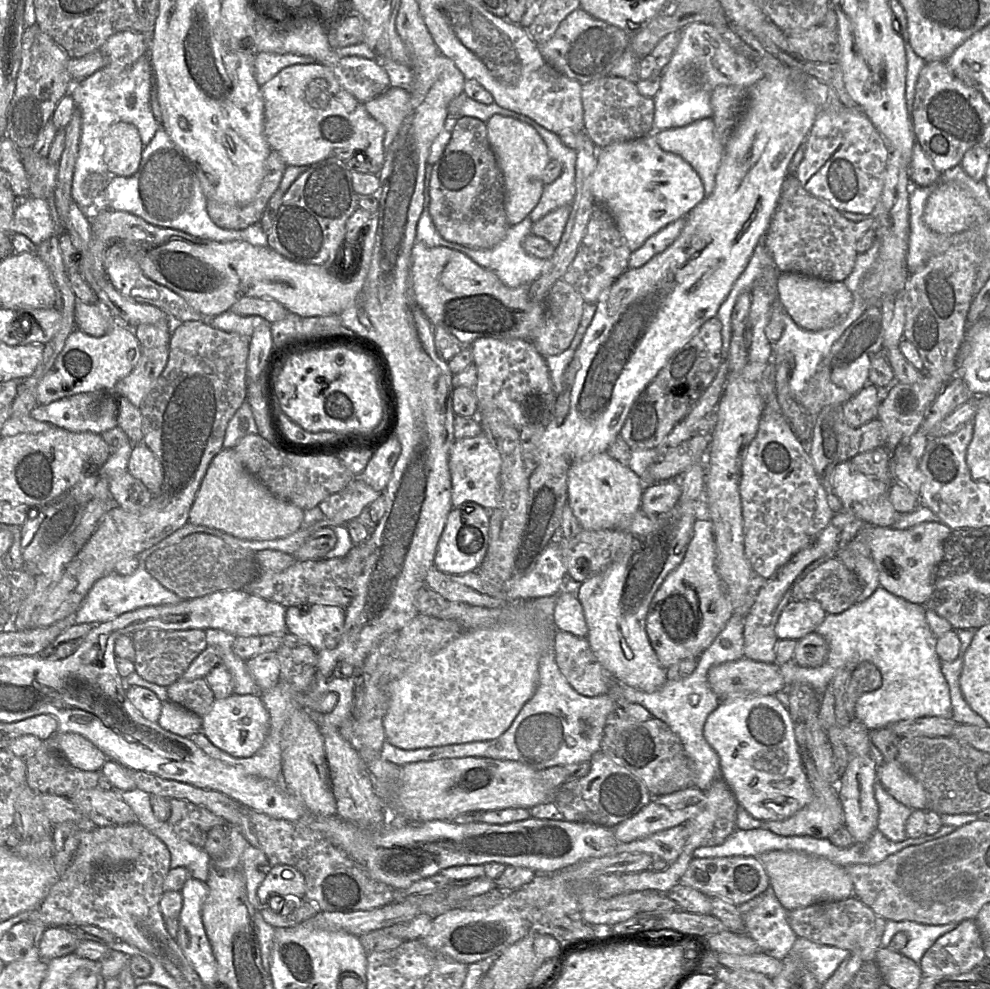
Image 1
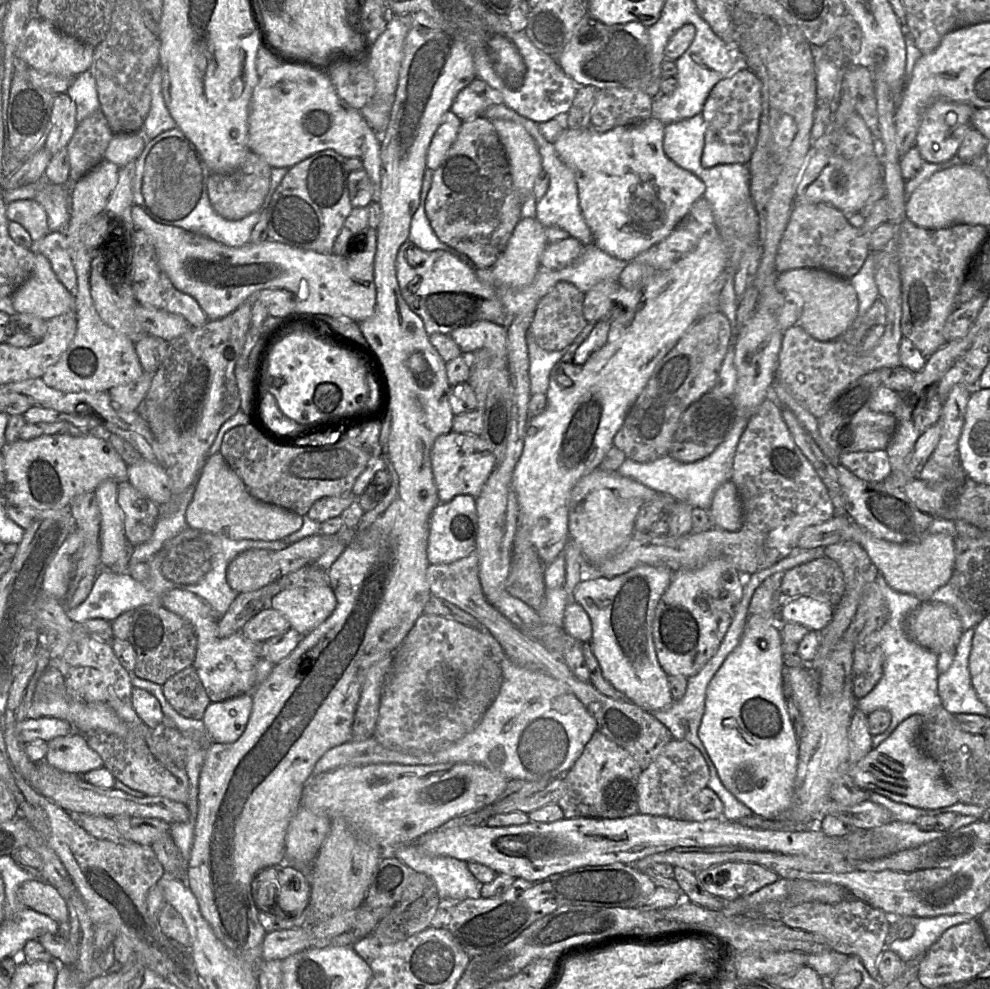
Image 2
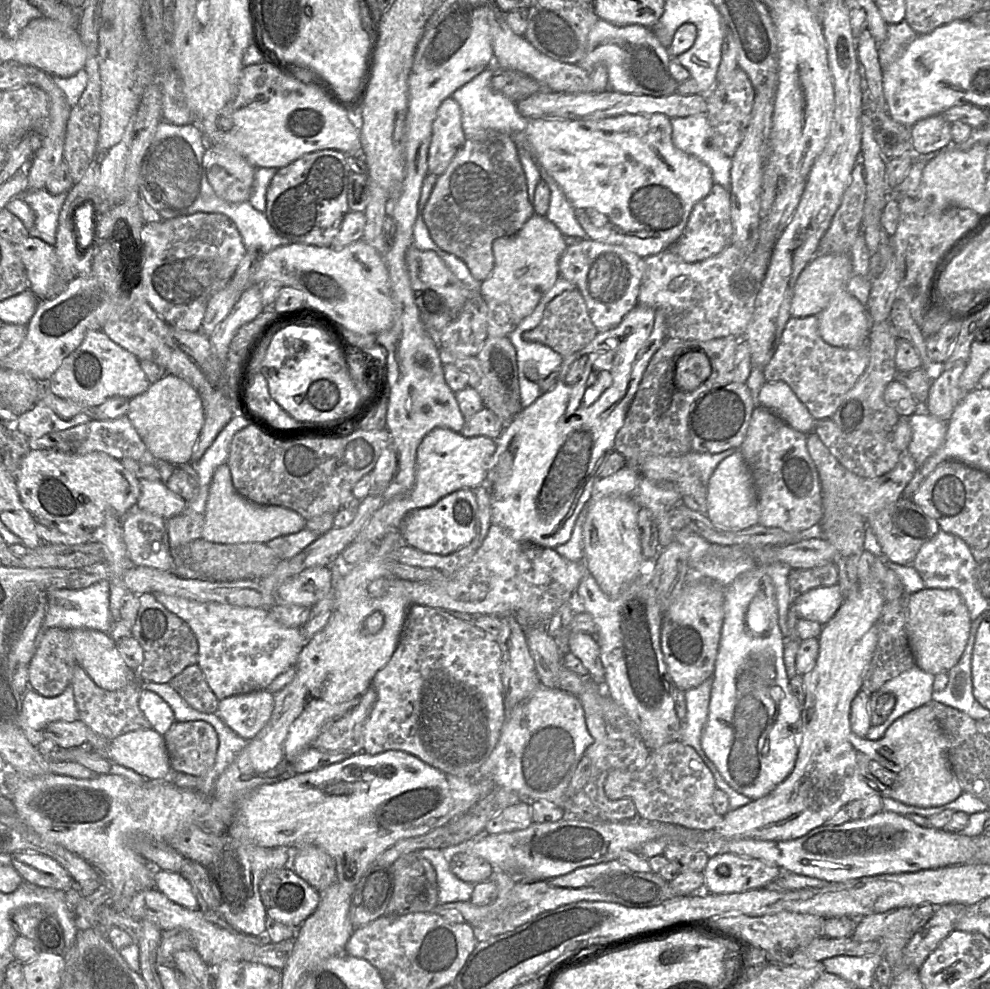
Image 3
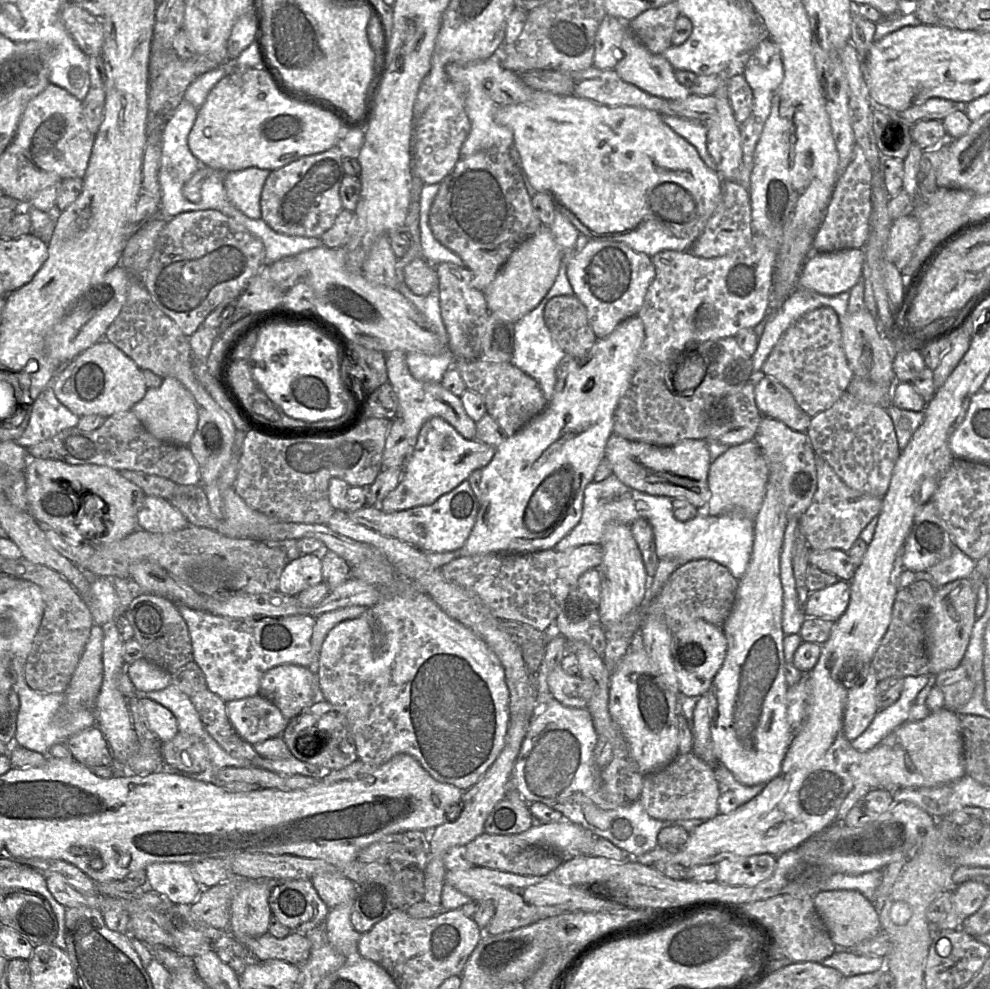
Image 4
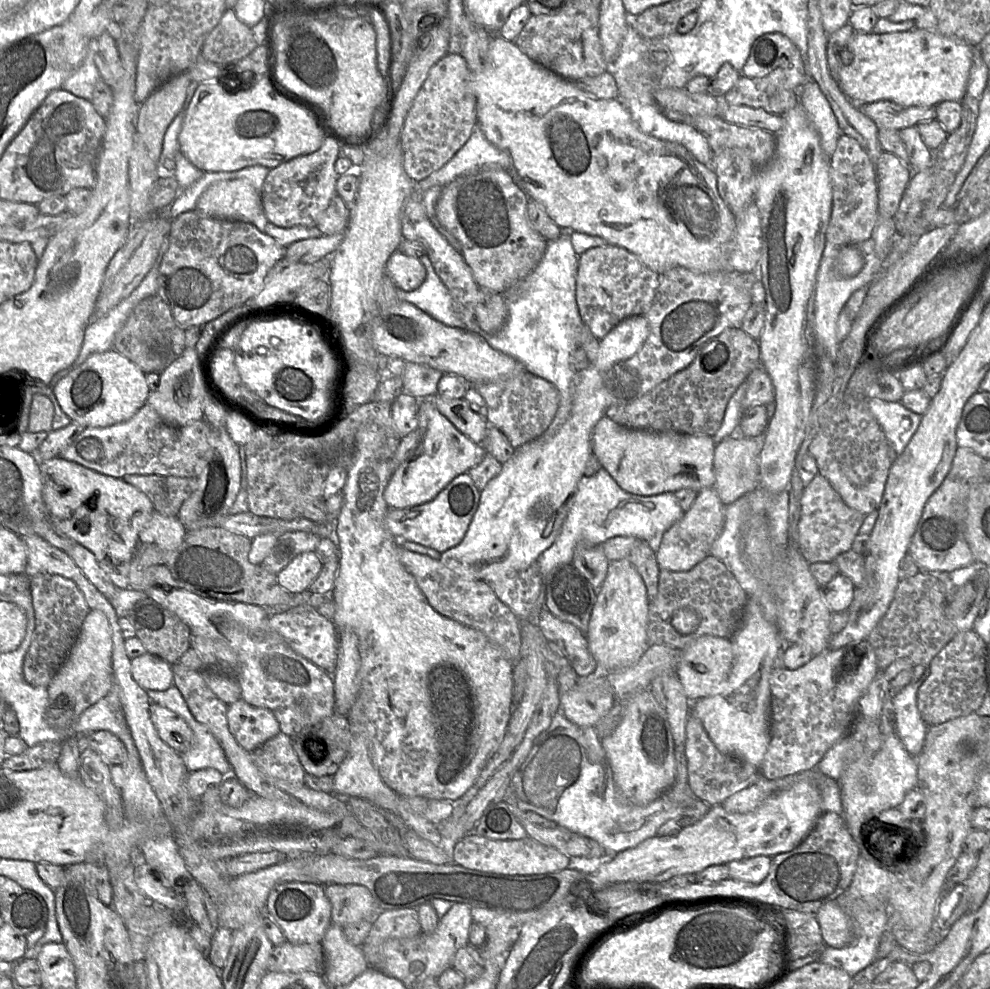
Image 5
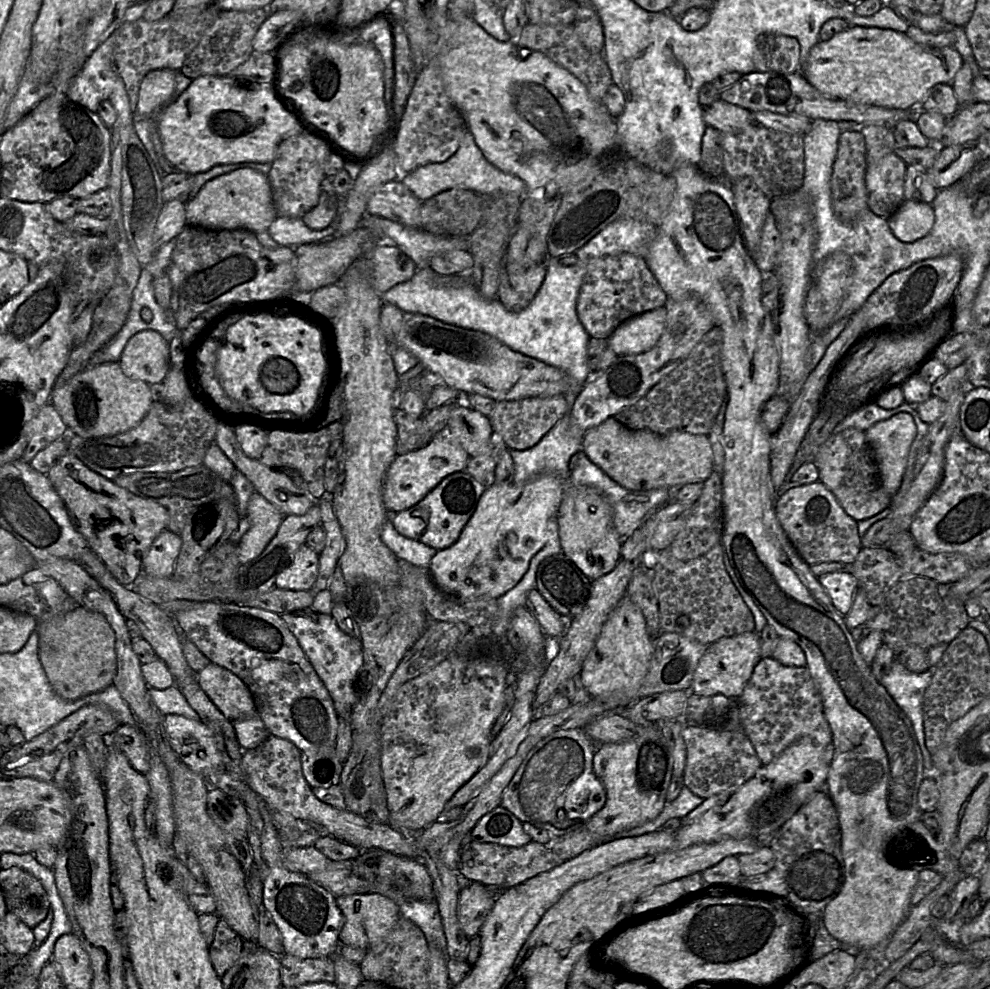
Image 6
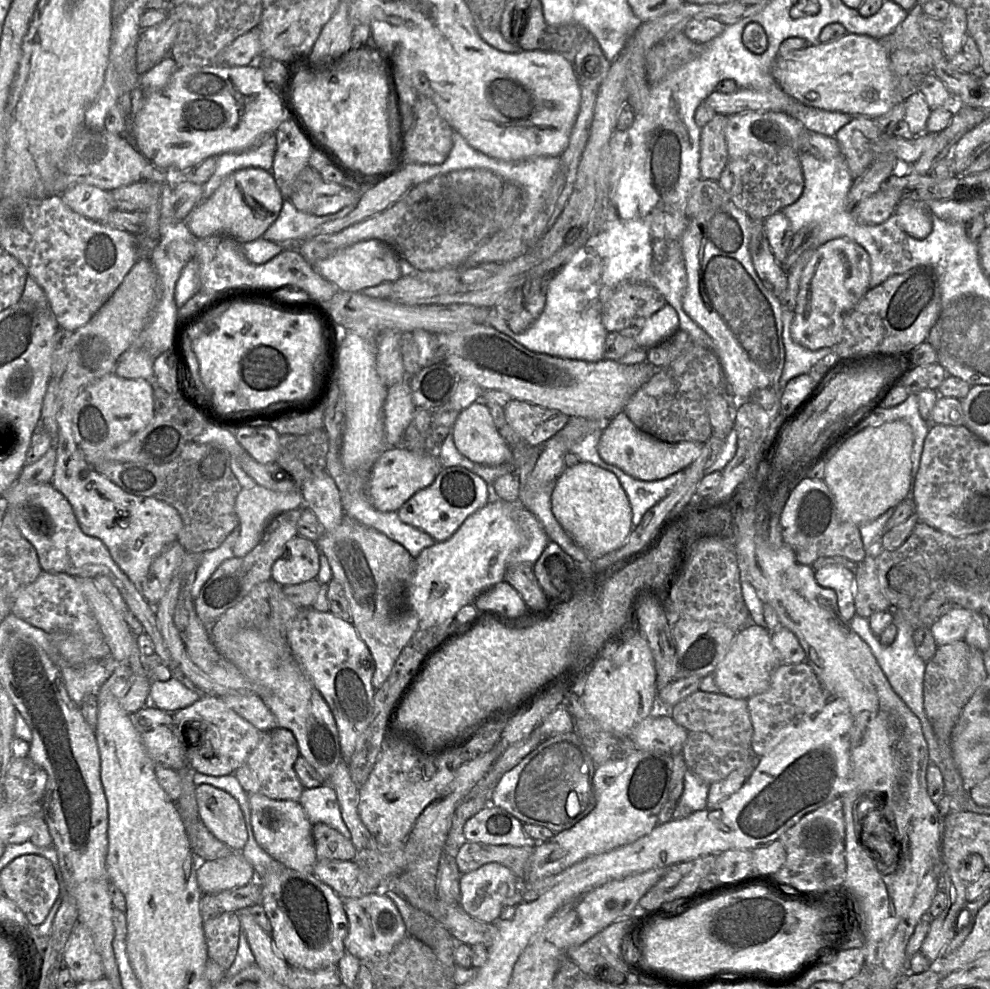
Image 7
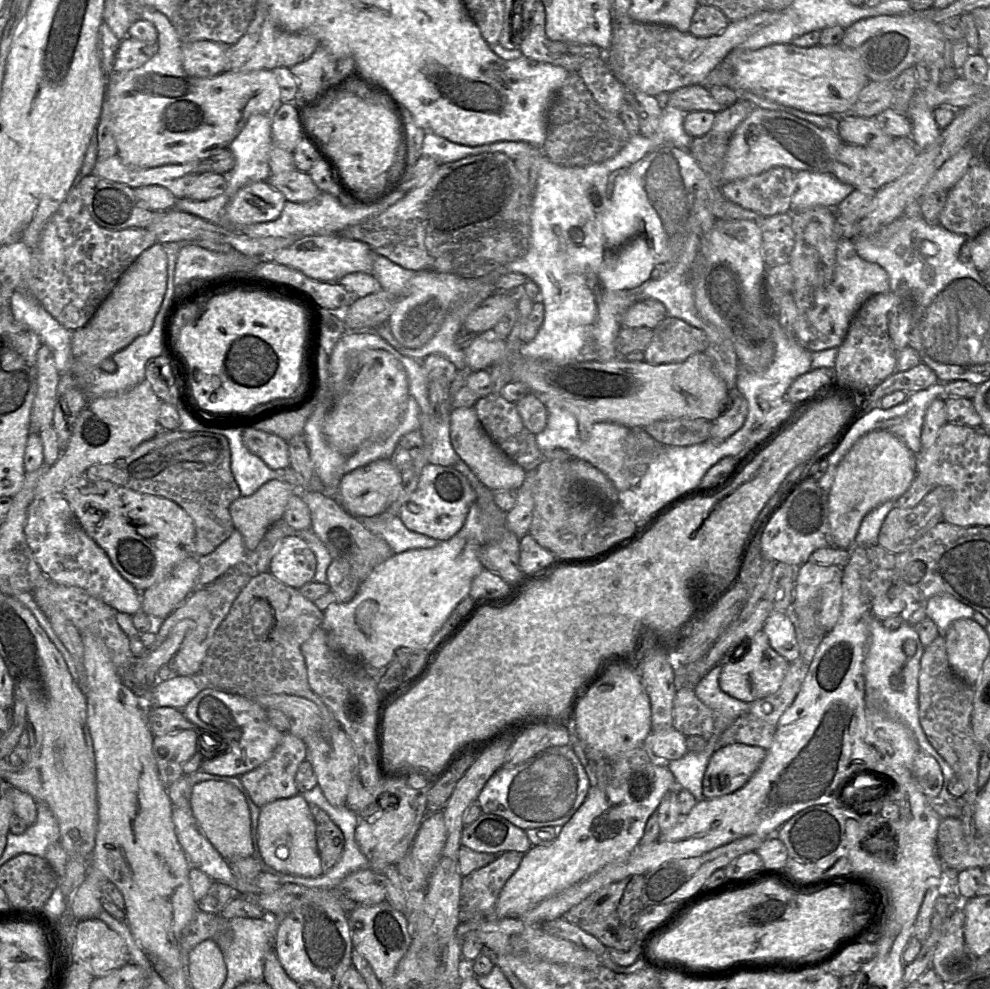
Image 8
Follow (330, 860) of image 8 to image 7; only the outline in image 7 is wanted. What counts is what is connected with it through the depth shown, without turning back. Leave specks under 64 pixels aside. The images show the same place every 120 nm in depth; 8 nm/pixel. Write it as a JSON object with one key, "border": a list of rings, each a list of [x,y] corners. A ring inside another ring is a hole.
{"border":[[[324,823],[312,827],[317,860],[353,861],[357,851],[352,840]]]}

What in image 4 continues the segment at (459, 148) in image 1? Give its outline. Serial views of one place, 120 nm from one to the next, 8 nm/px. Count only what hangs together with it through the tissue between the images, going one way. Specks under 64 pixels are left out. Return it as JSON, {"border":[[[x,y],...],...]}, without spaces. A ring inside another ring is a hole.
{"border":[[[491,147],[475,152],[469,156],[461,157],[455,164],[452,171],[440,183],[439,191],[432,203],[429,214],[429,223],[435,238],[445,247],[456,253],[465,266],[471,271],[473,277],[473,285],[482,292],[492,283],[497,273],[506,263],[512,252],[527,238],[532,236],[541,226],[539,218],[536,216],[532,205],[531,197],[528,195],[519,168],[510,156],[510,149],[504,147]]]}

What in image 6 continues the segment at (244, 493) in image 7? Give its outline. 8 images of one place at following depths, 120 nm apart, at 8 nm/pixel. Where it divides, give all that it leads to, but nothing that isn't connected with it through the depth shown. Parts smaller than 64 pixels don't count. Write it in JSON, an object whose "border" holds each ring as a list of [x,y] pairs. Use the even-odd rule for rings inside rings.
{"border":[[[253,492],[246,512],[250,527],[237,544],[241,563],[255,559],[263,552],[276,535],[285,516],[259,492]]]}

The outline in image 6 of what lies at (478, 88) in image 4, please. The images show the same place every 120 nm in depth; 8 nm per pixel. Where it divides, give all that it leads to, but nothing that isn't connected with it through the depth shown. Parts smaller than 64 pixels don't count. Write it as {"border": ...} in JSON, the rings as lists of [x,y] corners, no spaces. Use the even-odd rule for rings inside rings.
{"border":[[[469,131],[462,136],[459,148],[452,157],[445,162],[428,164],[413,170],[403,178],[402,183],[419,201],[452,188],[467,188],[485,196],[515,194],[521,201],[530,194],[521,179],[495,167],[485,158]]]}

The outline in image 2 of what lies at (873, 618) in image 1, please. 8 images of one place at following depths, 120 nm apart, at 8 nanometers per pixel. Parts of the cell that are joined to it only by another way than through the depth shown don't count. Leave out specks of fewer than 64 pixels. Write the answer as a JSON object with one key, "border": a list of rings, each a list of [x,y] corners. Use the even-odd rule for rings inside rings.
{"border":[[[878,577],[877,584],[888,606],[887,620],[880,629],[880,643],[884,653],[883,674],[874,689],[857,701],[857,708],[866,715],[878,709],[886,709],[891,713],[891,721],[883,733],[872,736],[873,747],[884,741],[909,716],[924,716],[941,706],[938,694],[938,655],[914,642],[905,629],[906,617],[921,601],[912,594],[893,590],[881,577]]]}

